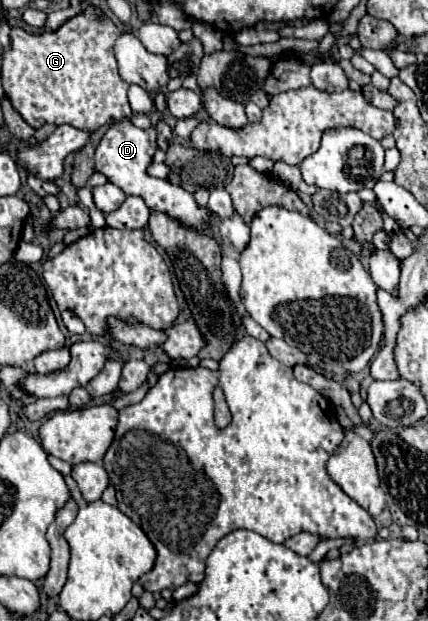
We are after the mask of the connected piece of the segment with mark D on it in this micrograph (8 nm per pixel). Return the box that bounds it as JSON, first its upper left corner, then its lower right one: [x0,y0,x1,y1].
[96,119,212,231]

